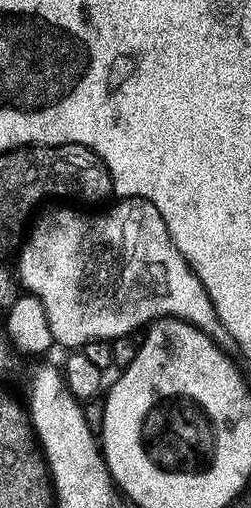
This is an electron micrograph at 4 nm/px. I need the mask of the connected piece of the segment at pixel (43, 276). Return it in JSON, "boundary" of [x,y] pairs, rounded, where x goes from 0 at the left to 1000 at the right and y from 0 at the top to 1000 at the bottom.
{"boundary":[[[502,390],[454,400],[438,413],[375,429],[335,429],[291,413],[187,415],[147,439],[127,439],[131,455],[124,445],[64,502],[68,553],[96,577],[135,579],[171,598],[215,675],[231,683],[323,685],[382,665],[446,669],[530,657],[558,642],[566,648],[598,634],[665,624],[757,634],[853,673],[892,675],[904,659],[865,628],[857,598],[841,598],[825,567],[809,567],[793,543],[681,472],[681,457],[665,457],[665,441],[649,425],[633,425],[633,409],[566,390]]]}

